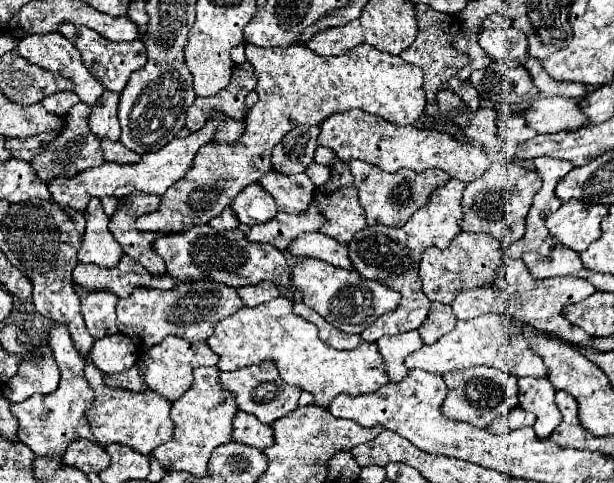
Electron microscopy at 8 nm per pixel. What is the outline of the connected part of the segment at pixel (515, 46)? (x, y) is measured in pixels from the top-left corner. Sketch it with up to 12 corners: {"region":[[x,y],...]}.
{"region":[[482,29],[480,47],[492,61],[528,53],[520,29]]}

